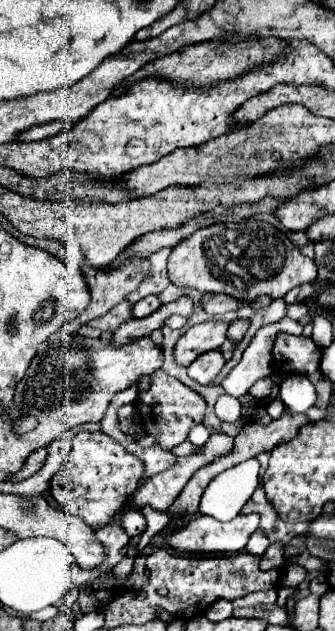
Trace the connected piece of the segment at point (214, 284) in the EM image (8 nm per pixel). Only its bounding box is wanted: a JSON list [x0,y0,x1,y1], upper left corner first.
[168,222,316,304]

